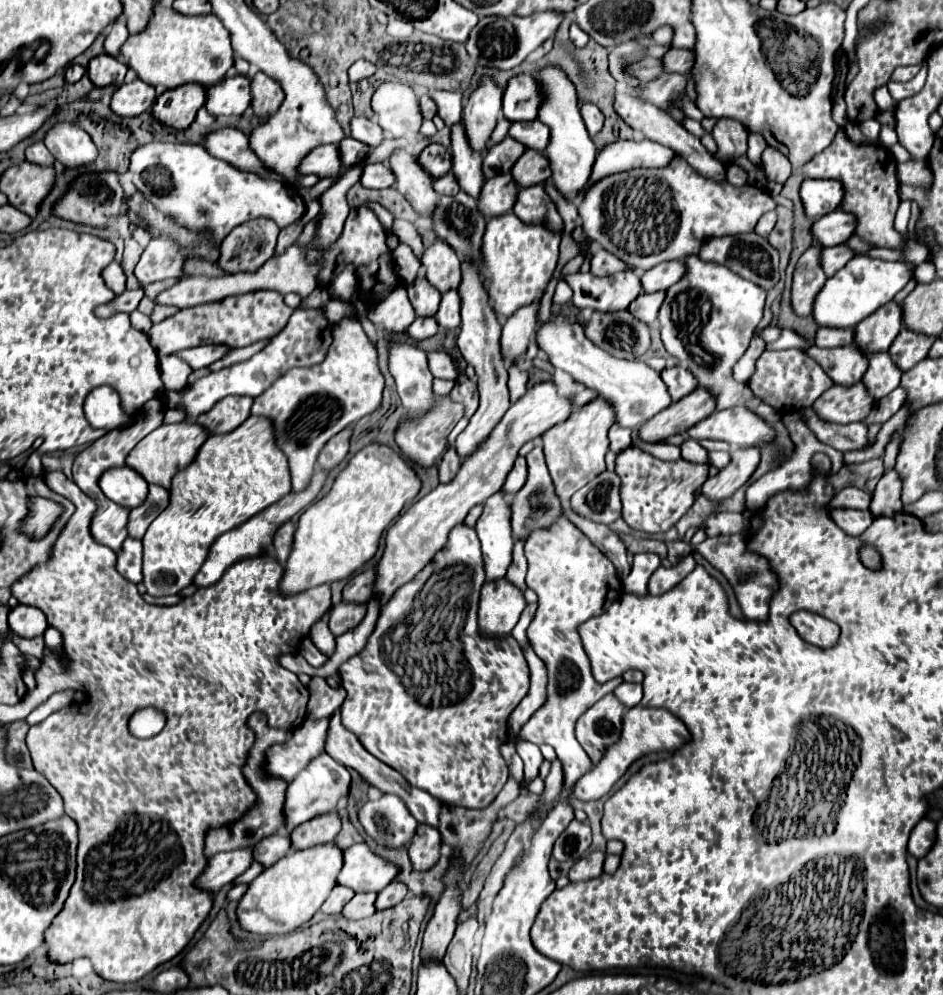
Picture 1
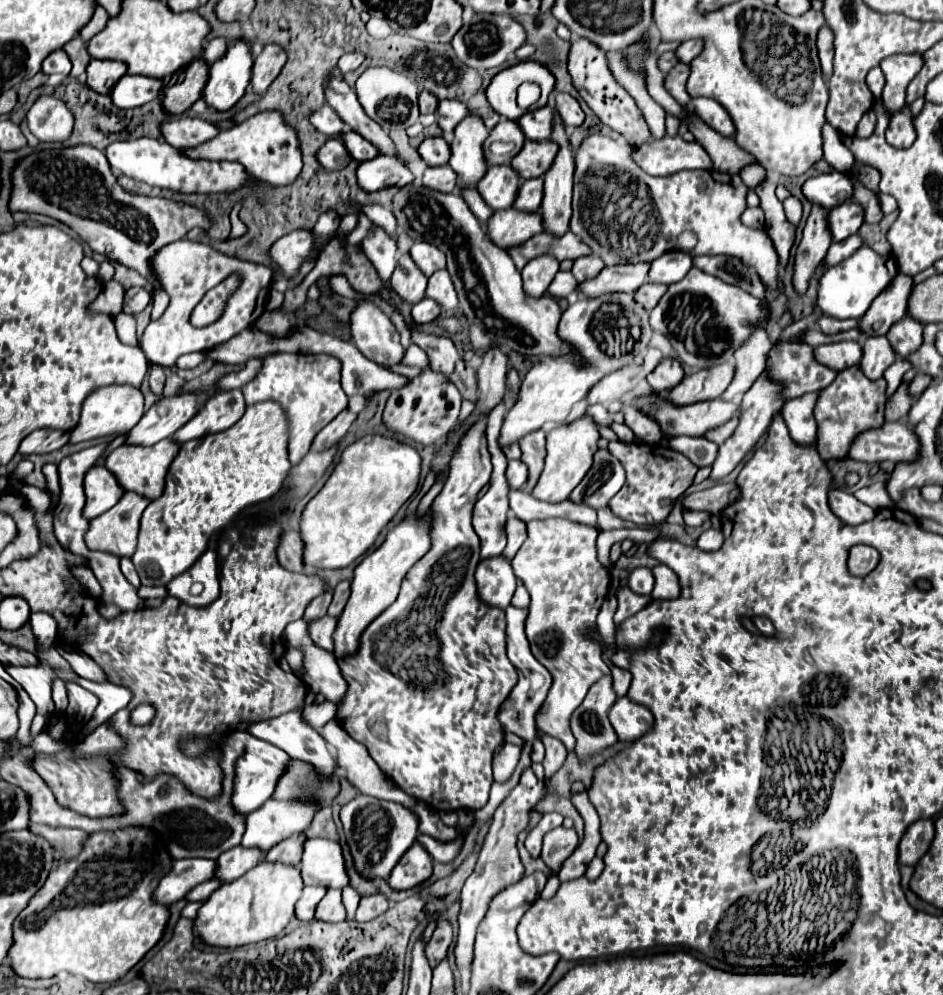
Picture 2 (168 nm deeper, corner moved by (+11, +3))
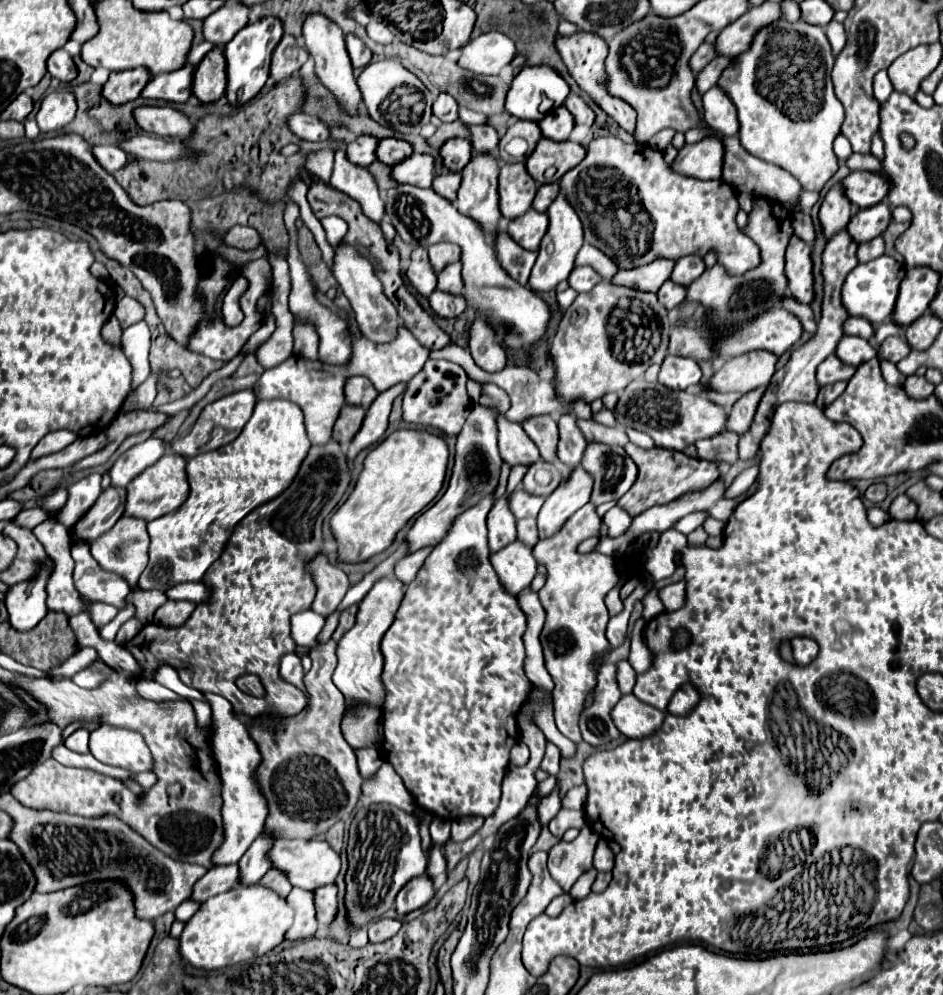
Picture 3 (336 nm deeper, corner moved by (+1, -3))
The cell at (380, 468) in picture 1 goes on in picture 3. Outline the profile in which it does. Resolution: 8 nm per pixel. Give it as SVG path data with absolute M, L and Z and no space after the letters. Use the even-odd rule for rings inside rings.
M396 430L370 450L354 492L330 520L340 560L362 562L386 550L398 530L438 496L444 486L448 458L446 440L426 430Z

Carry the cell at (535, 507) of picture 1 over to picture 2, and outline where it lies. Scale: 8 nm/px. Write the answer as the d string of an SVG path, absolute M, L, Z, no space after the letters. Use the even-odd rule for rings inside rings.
M536 430L534 434L528 434L522 438L520 448L522 448L522 462L528 466L528 480L524 484L524 492L536 486L538 476L542 472L542 462L544 462L544 430Z

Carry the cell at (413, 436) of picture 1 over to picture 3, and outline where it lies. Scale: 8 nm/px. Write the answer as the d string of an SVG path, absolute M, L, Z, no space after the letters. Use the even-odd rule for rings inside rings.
M428 360L424 368L410 380L404 392L404 420L424 426L436 426L446 434L458 434L472 410L466 394L466 372L448 360Z

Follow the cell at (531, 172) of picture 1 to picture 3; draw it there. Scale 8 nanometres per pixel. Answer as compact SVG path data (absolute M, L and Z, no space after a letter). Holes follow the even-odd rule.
M542 138L538 142L538 146L534 148L534 152L530 154L530 158L526 160L526 168L530 172L530 176L538 182L538 184L546 184L546 182L556 182L554 178L562 178L568 170L572 170L574 166L578 166L584 160L584 146L572 142L572 140L564 140L564 142L556 142L556 140L548 140ZM556 166L556 174L546 180L544 172Z

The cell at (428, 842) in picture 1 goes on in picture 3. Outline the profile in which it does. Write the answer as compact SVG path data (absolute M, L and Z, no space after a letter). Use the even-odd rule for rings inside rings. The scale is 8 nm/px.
M426 874L418 876L416 880L412 880L412 884L406 884L398 892L398 896L396 896L396 912L398 914L414 912L414 910L426 906L432 896L434 896L432 880L428 880Z

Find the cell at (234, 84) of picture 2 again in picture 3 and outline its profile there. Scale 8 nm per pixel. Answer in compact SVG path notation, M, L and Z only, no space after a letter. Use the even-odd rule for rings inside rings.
M266 16L260 18L254 24L244 26L240 32L236 32L236 36L226 44L224 48L224 56L226 56L226 70L228 70L228 88L226 88L226 98L232 106L240 106L246 104L248 100L252 100L262 86L268 80L268 70L270 70L270 58L274 48L278 46L282 38L282 20Z

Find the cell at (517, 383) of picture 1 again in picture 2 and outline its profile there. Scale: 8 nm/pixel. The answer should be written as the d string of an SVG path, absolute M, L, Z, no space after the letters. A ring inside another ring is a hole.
M502 400L494 410L490 410L488 414L488 428L486 428L486 438L488 438L488 450L492 454L492 476L490 476L490 482L488 482L488 492L474 504L474 516L472 516L472 524L474 524L474 532L478 534L480 538L480 560L486 560L486 558L494 558L494 556L500 556L504 546L506 546L506 534L504 534L504 524L506 524L506 512L508 512L508 482L506 482L506 456L504 452L498 448L498 432L500 432L500 424L502 424L502 418L506 414L508 406L506 406L506 400Z

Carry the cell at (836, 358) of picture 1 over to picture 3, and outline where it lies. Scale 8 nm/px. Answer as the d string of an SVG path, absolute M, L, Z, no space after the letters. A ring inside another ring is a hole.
M842 336L838 348L836 348L836 356L844 362L844 364L850 364L850 366L860 366L868 360L872 360L876 356L876 348L864 340L864 338L858 338L858 336Z

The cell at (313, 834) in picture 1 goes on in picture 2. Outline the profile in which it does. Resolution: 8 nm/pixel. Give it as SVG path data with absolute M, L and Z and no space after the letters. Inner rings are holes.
M294 834L282 842L278 842L274 848L268 850L266 860L270 862L290 862L290 864L298 864L302 860L302 852L304 852L304 842L306 842L306 834Z

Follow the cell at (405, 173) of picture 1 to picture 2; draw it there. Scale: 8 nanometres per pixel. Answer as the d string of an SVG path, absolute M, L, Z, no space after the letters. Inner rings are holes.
M334 76L326 84L326 102L348 124L348 128L352 128L354 132L364 136L368 142L372 142L380 154L398 156L398 150L396 150L394 142L390 140L390 136L372 118L366 116L366 112L362 110L360 102L356 98L356 92L338 76Z

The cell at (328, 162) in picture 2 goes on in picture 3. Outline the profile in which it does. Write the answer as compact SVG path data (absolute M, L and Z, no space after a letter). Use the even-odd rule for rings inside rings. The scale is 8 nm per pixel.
M364 134L364 136L358 136L358 140L354 140L352 144L348 144L348 158L354 162L354 164L360 164L360 166L370 166L372 162L376 162L376 146L378 146L378 138L376 136L370 136L370 134Z

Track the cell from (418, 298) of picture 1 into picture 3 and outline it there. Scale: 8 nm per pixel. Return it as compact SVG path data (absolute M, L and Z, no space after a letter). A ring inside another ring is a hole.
M422 246L412 250L412 262L406 276L422 296L430 296L430 292L436 288L436 272L428 260L428 252Z

